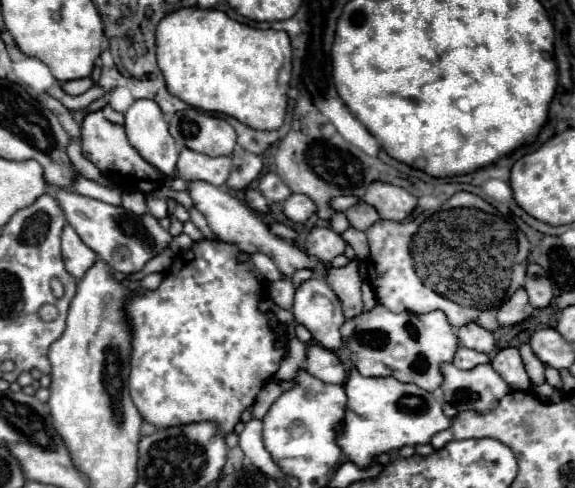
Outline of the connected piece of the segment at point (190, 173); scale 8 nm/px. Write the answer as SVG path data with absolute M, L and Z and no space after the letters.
M181 150L177 162L177 176L183 180L205 180L215 186L223 186L231 172L231 156L207 156L193 150Z

